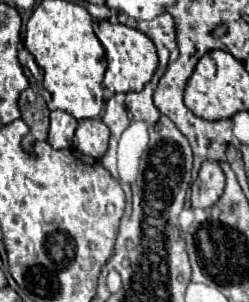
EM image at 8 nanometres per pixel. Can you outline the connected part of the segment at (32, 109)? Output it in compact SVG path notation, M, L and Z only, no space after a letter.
M21 50L19 58L29 78L29 88L19 96L21 118L31 128L31 136L35 140L47 140L49 108L47 108L47 90L43 88L43 70L35 64L33 56L27 50Z

